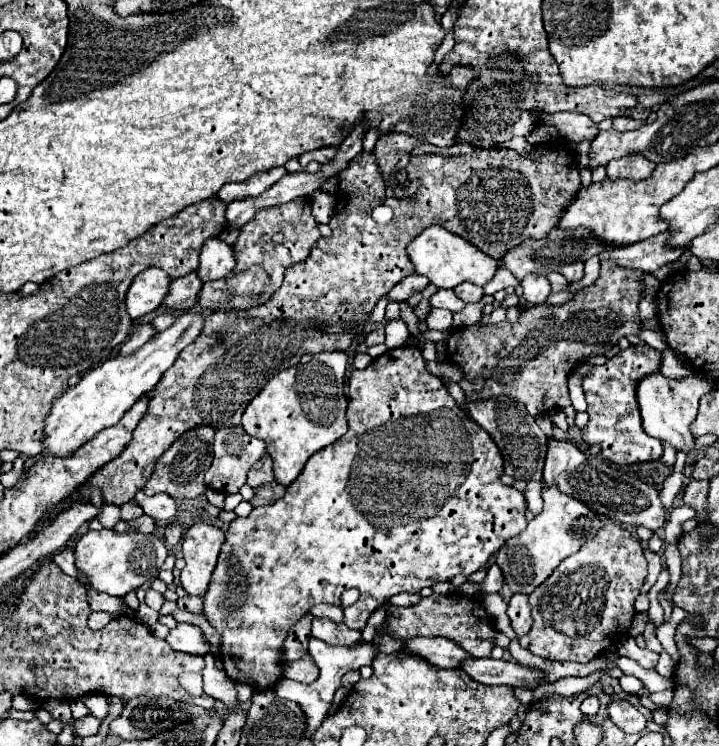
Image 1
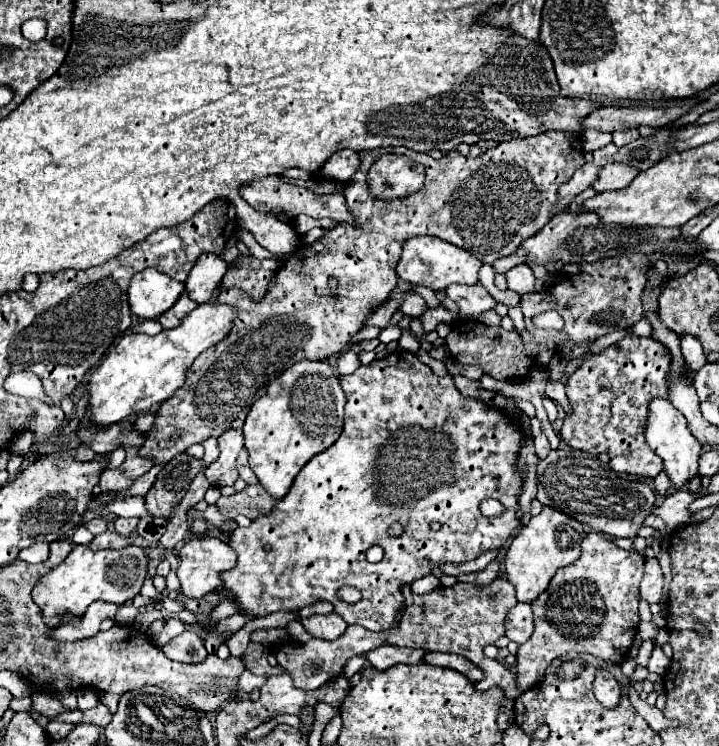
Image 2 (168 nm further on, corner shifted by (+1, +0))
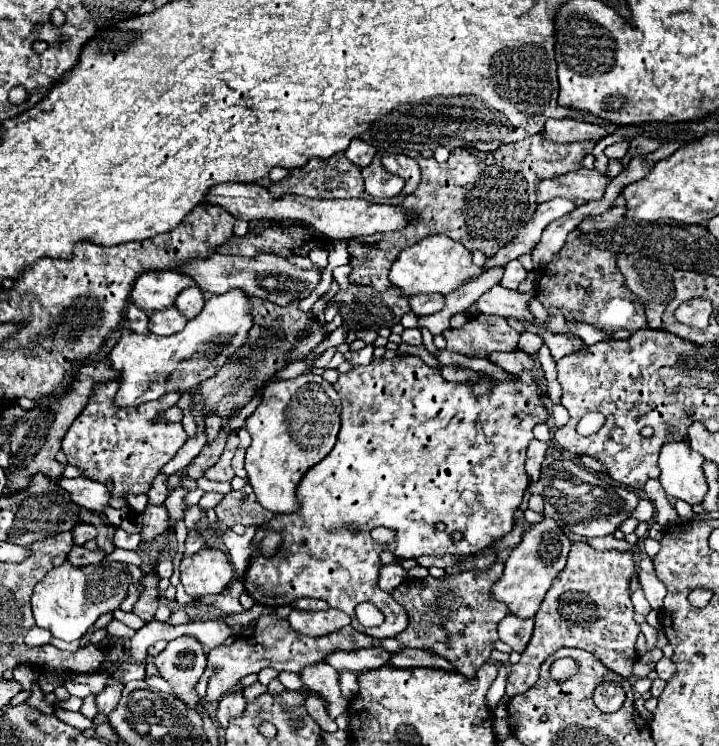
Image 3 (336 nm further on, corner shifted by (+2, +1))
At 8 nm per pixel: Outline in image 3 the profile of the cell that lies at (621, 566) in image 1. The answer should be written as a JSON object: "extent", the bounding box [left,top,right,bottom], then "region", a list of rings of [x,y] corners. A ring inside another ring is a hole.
{"extent":[506,540,640,698],"region":[[[584,540],[574,542],[566,568],[556,576],[534,616],[534,634],[522,652],[522,660],[510,666],[506,696],[512,698],[532,688],[538,682],[542,662],[564,646],[588,650],[600,658],[604,666],[624,678],[630,678],[632,664],[636,662],[634,644],[640,634],[640,626],[634,622],[634,608],[628,592],[628,580],[634,570],[636,566],[630,552],[596,550]]]}

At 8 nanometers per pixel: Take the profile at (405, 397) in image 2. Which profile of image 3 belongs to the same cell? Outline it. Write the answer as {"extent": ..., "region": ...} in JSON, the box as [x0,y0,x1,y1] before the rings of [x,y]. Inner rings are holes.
{"extent":[244,356,548,638],"region":[[[394,356],[392,360],[386,358],[374,358],[368,366],[354,366],[350,372],[340,374],[338,380],[334,382],[334,388],[338,390],[338,394],[342,396],[342,428],[338,434],[338,444],[334,446],[334,452],[330,452],[330,456],[326,456],[326,460],[322,460],[322,464],[316,464],[314,468],[310,468],[310,472],[306,472],[306,476],[302,476],[302,484],[298,484],[298,502],[302,504],[302,508],[298,508],[298,512],[292,514],[274,514],[274,518],[270,520],[270,524],[262,526],[256,530],[250,550],[250,562],[246,568],[246,576],[244,576],[244,588],[246,592],[258,602],[258,604],[266,604],[270,608],[278,608],[278,606],[290,606],[294,604],[298,598],[322,598],[330,604],[330,608],[338,608],[346,614],[350,614],[352,622],[354,622],[354,630],[364,632],[368,636],[376,636],[376,638],[392,638],[396,634],[400,634],[406,626],[408,626],[408,616],[404,612],[404,608],[384,590],[380,590],[378,586],[378,574],[382,568],[380,562],[380,552],[388,550],[392,554],[396,554],[402,560],[410,560],[410,558],[420,558],[420,556],[446,556],[446,554],[456,554],[456,556],[466,556],[466,554],[478,554],[480,550],[484,550],[488,544],[492,544],[496,538],[506,536],[508,532],[512,532],[514,528],[514,512],[518,510],[522,496],[530,484],[528,474],[524,470],[524,462],[526,462],[526,448],[530,444],[530,440],[534,438],[532,428],[538,422],[546,422],[548,412],[542,400],[544,394],[544,380],[540,376],[534,378],[534,386],[526,386],[522,384],[518,378],[514,382],[492,382],[490,380],[480,380],[478,384],[460,384],[460,382],[448,382],[442,378],[440,370],[430,368],[428,364],[424,364],[418,356]],[[436,522],[444,522],[446,530],[444,532],[436,532],[434,524]],[[376,526],[386,526],[386,528],[394,528],[398,534],[390,544],[378,544],[372,540],[370,530]],[[268,532],[278,532],[282,536],[282,544],[278,548],[278,552],[270,558],[264,558],[256,552],[256,546],[264,540],[264,536]],[[360,602],[372,602],[382,614],[384,614],[384,624],[380,628],[366,628],[358,622],[354,608]]]}

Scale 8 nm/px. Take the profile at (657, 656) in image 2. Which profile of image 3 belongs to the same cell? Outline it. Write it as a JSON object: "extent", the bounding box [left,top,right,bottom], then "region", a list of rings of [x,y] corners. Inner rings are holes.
{"extent":[656,658,674,680],"region":[[[662,658],[656,662],[656,672],[658,672],[658,678],[662,680],[668,680],[672,674],[674,674],[674,662],[670,658]]]}

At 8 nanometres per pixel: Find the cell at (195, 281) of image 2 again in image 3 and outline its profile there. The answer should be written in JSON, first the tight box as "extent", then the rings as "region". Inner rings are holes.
{"extent":[174,284,204,320],"region":[[[194,284],[194,286],[190,286],[190,288],[184,288],[184,290],[178,294],[174,306],[178,306],[178,310],[180,310],[188,320],[192,320],[196,314],[200,314],[200,310],[202,310],[202,306],[204,306],[204,294],[202,294],[202,290]]]}

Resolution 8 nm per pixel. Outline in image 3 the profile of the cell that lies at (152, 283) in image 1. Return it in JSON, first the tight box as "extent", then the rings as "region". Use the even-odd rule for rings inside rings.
{"extent":[130,270,194,312],"region":[[[148,270],[134,280],[130,300],[144,312],[166,310],[174,306],[176,296],[192,284],[194,280],[190,280],[190,276],[174,270]]]}

